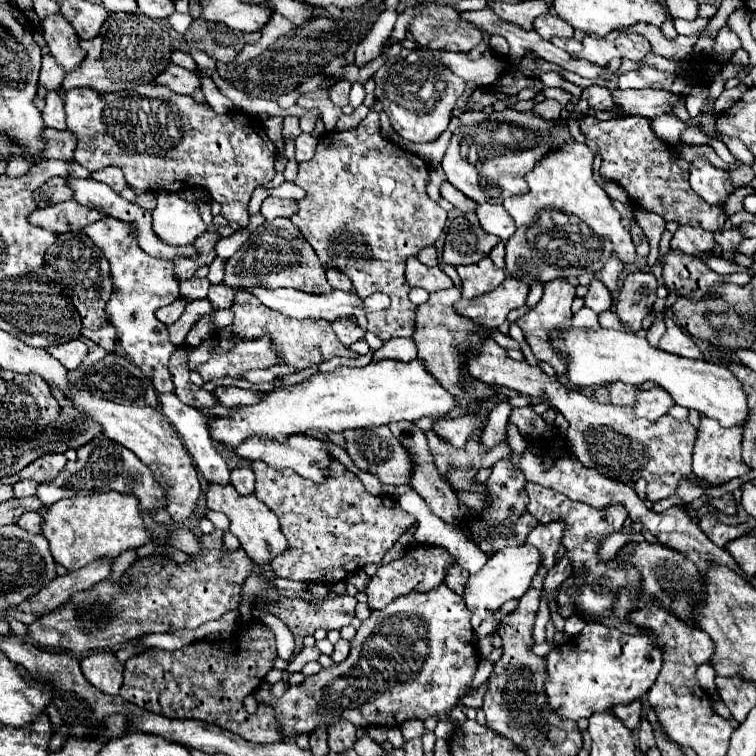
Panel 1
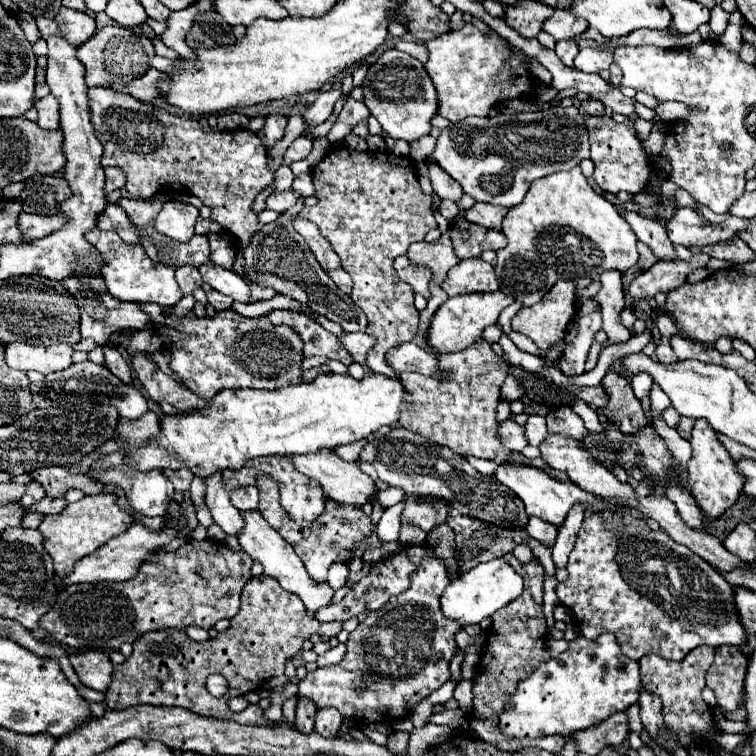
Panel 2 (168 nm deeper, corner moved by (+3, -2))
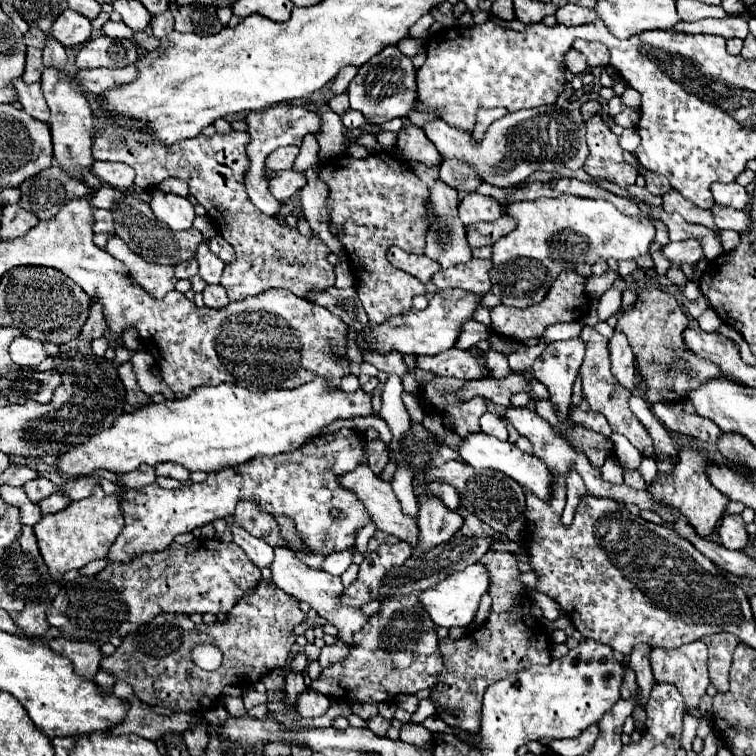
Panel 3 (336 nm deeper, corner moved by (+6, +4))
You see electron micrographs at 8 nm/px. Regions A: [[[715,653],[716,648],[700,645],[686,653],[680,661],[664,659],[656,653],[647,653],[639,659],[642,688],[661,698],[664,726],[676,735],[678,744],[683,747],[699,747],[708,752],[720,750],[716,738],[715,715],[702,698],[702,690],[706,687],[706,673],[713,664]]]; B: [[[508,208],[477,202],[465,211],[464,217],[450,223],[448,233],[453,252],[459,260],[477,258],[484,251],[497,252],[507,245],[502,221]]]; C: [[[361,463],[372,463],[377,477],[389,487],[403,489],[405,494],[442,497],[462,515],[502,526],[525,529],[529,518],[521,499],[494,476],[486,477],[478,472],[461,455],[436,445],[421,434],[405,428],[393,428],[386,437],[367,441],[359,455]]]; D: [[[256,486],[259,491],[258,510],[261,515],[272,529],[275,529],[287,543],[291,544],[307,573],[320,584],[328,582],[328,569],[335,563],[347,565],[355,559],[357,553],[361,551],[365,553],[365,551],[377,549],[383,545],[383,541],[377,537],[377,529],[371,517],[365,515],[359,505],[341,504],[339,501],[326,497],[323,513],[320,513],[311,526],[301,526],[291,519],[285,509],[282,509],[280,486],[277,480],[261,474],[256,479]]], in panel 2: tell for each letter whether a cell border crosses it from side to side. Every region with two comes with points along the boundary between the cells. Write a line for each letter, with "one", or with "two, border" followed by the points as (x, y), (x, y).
A: one
B: two, border (464, 217), (470, 222), (501, 232)
C: one
D: one

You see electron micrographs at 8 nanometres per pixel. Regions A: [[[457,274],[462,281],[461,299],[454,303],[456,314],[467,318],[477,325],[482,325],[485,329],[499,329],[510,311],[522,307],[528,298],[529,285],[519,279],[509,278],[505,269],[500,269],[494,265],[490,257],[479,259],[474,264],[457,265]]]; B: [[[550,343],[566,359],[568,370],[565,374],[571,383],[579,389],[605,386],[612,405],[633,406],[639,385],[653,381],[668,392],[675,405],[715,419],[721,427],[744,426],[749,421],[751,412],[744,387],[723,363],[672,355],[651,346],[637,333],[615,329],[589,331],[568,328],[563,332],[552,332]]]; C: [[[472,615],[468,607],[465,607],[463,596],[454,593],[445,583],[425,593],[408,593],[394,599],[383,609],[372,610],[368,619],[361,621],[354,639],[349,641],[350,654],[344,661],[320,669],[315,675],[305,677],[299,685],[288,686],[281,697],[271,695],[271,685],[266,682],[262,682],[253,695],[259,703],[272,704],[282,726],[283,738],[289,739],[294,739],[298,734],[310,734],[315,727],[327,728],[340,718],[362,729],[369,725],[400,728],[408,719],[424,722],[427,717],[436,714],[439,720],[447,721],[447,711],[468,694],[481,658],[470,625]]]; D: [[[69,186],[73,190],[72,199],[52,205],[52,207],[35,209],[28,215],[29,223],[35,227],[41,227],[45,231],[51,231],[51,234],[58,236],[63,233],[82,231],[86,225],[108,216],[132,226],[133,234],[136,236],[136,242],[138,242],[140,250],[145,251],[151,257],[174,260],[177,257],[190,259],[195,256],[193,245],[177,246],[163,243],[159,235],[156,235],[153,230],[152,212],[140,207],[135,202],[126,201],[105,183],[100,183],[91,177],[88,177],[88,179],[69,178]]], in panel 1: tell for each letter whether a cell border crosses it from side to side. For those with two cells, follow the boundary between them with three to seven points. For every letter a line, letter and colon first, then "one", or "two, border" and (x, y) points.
A: two, border (506, 275), (493, 290), (474, 298), (461, 298)
B: two, border (604, 385), (620, 381), (637, 387)
C: one
D: two, border (72, 198), (81, 204), (96, 208), (105, 215)

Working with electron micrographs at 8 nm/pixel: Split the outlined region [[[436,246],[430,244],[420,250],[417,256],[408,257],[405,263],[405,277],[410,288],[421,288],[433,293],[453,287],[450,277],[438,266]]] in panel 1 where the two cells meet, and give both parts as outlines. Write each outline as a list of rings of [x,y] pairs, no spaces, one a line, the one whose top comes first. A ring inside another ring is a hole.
[[[430,244],[428,247],[420,250],[417,256],[419,261],[424,263],[424,265],[428,265],[428,267],[438,266],[439,258],[436,246],[434,244]]]
[[[418,256],[408,257],[405,263],[405,277],[410,288],[421,288],[433,293],[453,287],[450,277],[439,266],[428,267]]]

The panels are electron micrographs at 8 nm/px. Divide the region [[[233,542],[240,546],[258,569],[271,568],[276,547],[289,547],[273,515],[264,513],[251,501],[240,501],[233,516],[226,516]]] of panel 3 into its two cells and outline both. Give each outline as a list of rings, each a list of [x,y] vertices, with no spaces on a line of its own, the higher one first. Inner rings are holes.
[[[251,501],[237,503],[233,517],[242,529],[258,539],[263,539],[273,548],[289,547],[289,542],[284,540],[279,531],[275,517],[269,513],[264,513]]]
[[[226,516],[225,520],[232,531],[233,542],[246,552],[251,563],[258,569],[271,568],[271,563],[274,562],[275,558],[274,548],[263,539],[258,539],[242,529],[237,525],[233,516]]]

